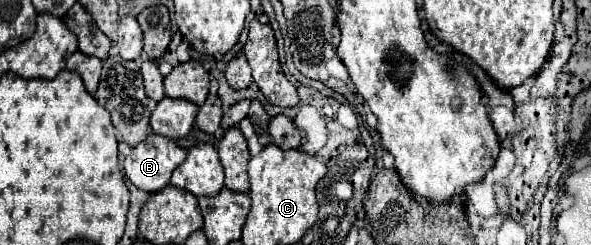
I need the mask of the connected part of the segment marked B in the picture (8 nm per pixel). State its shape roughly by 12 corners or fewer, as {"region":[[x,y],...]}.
{"region":[[149,134],[123,162],[145,192],[165,188],[185,150]]}

